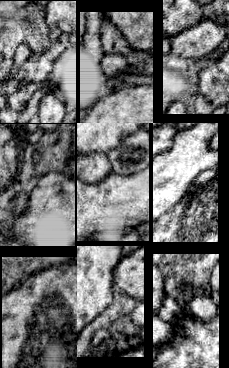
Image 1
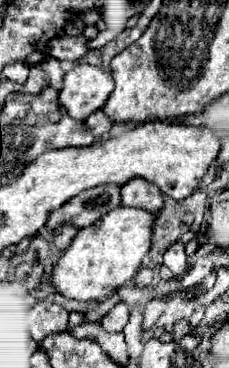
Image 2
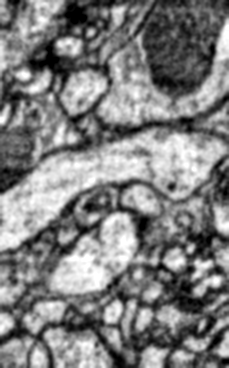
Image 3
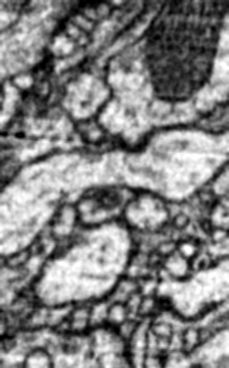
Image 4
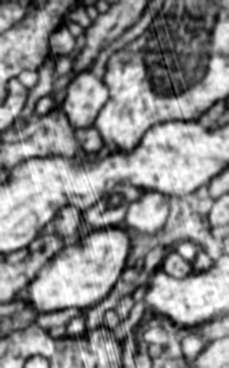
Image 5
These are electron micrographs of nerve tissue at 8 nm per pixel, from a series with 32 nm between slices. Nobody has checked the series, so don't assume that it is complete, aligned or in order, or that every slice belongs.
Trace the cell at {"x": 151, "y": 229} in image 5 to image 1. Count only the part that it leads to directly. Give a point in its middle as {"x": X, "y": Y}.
{"x": 92, "y": 167}

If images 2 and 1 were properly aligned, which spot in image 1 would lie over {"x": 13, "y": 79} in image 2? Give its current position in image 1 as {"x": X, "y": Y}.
{"x": 205, "y": 296}

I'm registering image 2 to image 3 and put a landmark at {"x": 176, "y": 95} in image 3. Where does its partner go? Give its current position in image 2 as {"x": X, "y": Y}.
{"x": 176, "y": 94}

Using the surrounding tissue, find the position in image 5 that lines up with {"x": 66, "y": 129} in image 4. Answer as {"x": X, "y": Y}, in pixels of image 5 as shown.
{"x": 66, "y": 132}

